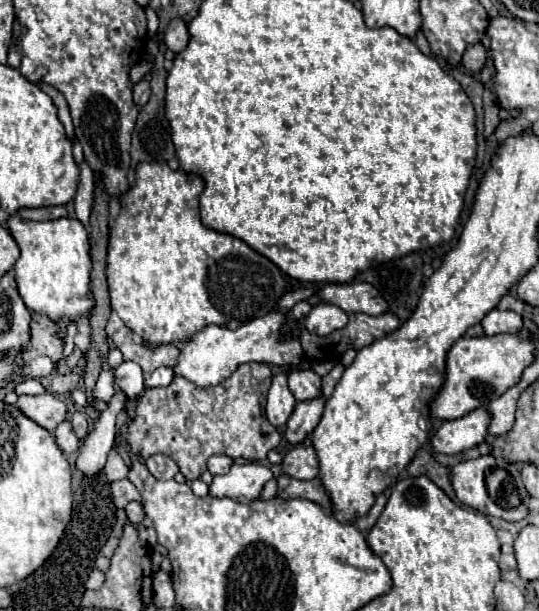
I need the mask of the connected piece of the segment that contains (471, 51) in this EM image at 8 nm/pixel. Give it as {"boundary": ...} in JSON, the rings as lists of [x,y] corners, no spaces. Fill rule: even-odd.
{"boundary":[[[475,43],[475,45],[471,45],[471,47],[463,53],[463,65],[465,65],[465,69],[471,71],[471,73],[481,71],[485,59],[487,59],[487,49],[483,47],[483,43]]]}

